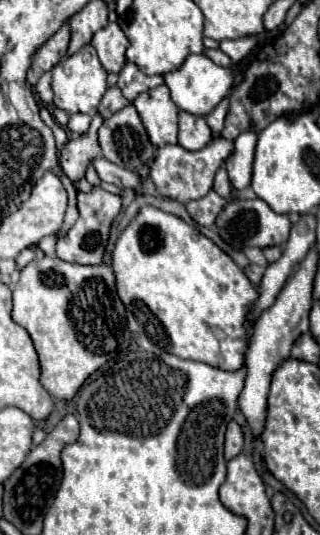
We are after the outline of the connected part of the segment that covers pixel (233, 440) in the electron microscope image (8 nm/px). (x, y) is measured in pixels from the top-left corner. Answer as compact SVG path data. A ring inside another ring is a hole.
M231 421L229 427L227 427L227 435L225 435L225 459L233 459L241 453L243 449L243 433L241 433L241 427Z

